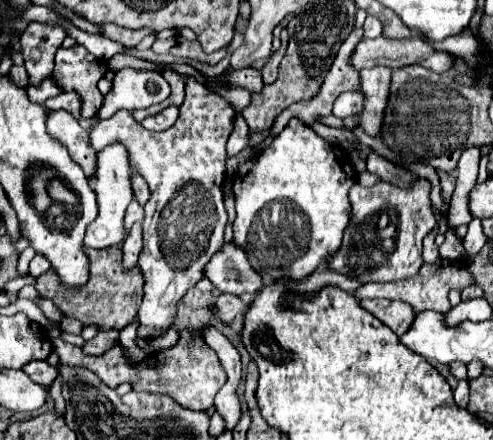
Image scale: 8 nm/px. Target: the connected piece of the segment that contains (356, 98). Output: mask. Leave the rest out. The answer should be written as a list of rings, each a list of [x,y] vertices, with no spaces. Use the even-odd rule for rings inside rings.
[[[343,92],[335,100],[333,116],[337,116],[337,118],[349,118],[349,116],[359,114],[361,110],[363,110],[363,94],[361,92]]]

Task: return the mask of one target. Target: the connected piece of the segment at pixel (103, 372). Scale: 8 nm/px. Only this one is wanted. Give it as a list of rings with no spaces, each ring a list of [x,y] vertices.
[[[181,330],[179,334],[181,334],[181,338],[179,338],[179,342],[173,348],[163,350],[163,352],[147,358],[139,366],[129,366],[125,356],[123,356],[123,352],[119,352],[119,346],[109,350],[109,352],[105,352],[103,356],[91,356],[91,354],[85,354],[81,348],[57,338],[57,340],[53,340],[53,346],[55,346],[53,350],[59,354],[61,364],[85,366],[85,368],[93,370],[111,388],[117,388],[119,384],[129,382],[133,386],[133,390],[137,390],[137,392],[163,394],[163,396],[173,398],[183,408],[207,410],[207,408],[213,406],[215,394],[219,392],[219,388],[227,380],[225,370],[221,368],[221,362],[217,358],[215,350],[205,344],[205,340],[201,338],[199,332]]]

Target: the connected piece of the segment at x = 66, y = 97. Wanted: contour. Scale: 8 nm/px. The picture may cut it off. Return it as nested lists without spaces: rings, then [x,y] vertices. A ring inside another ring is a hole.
[[[63,92],[45,102],[45,108],[51,110],[67,110],[75,118],[81,118],[81,98],[75,92]]]

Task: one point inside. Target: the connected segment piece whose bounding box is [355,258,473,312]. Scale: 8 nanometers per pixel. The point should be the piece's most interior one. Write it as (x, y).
(427, 290)

